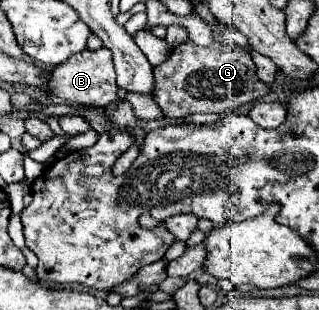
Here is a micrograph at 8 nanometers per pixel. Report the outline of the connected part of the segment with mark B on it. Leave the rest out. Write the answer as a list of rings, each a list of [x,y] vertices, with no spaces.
[[[108,48],[100,50],[84,50],[82,54],[74,54],[74,58],[68,58],[66,62],[54,66],[50,70],[50,82],[48,90],[50,96],[58,96],[64,102],[76,102],[84,106],[108,106],[116,100],[116,72],[112,62],[112,52]]]

